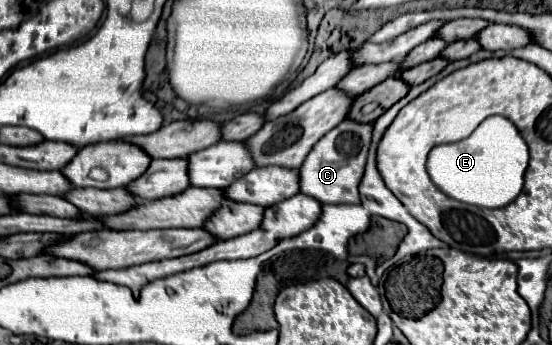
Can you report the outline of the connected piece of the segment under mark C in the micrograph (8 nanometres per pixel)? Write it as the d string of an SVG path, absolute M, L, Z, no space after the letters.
M347 118L343 126L335 126L315 150L307 156L307 162L299 168L301 172L301 192L313 198L319 198L323 204L359 204L357 186L365 172L365 162L371 146L371 128L373 124L353 122Z

